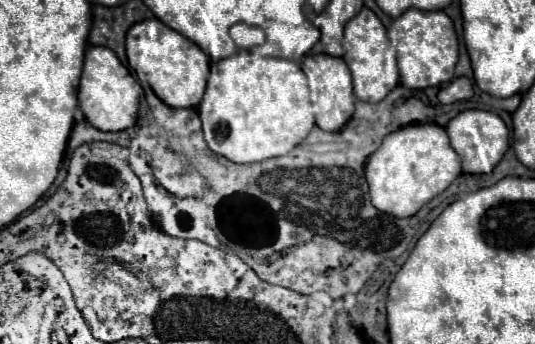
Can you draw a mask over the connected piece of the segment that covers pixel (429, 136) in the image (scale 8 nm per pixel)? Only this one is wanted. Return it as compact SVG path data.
M414 123L386 135L382 145L366 161L366 181L370 187L372 205L394 217L416 215L460 173L458 153L454 153L444 127L432 123Z

